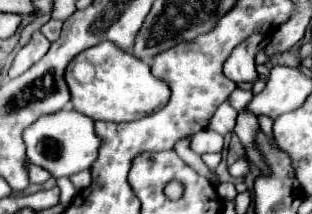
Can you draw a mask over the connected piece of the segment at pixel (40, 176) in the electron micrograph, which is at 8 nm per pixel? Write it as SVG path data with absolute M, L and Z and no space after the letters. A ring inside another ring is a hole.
M28 162L28 176L30 176L32 184L42 184L42 182L46 182L50 178L50 174L44 168L38 168L38 166L34 166L30 162Z

